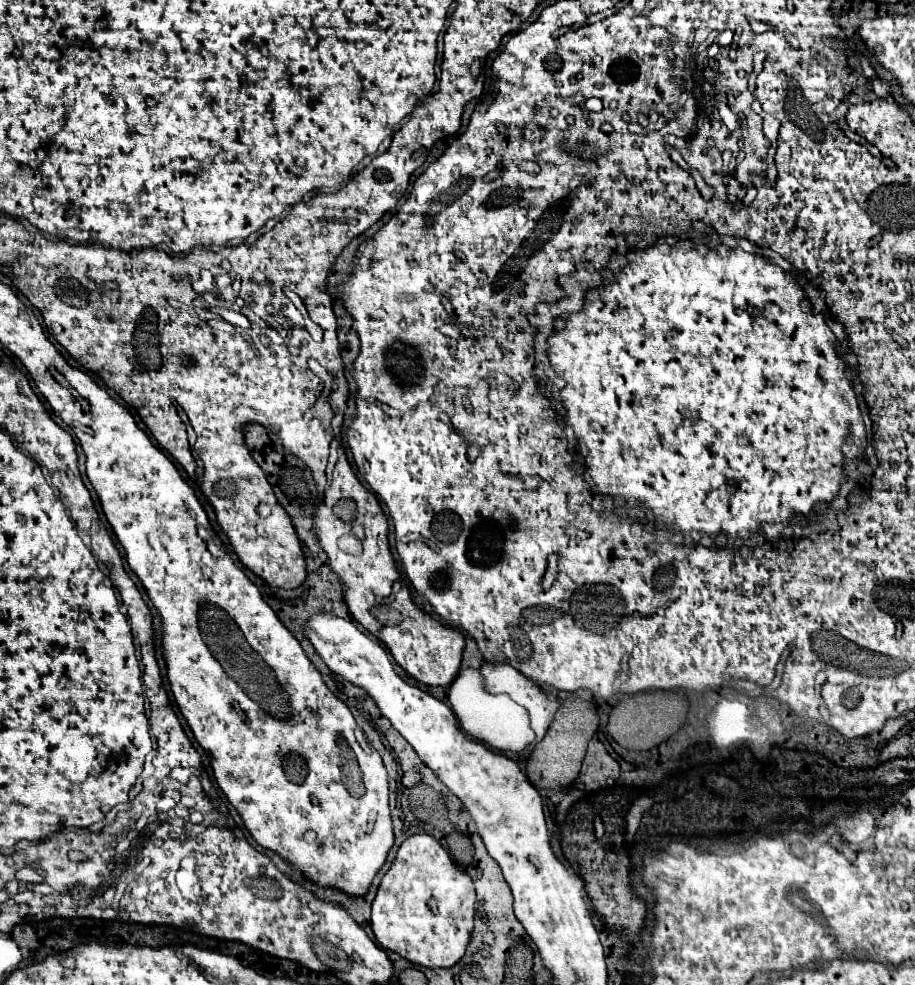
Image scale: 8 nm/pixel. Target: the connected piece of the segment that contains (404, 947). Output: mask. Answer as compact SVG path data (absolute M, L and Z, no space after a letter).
M427 833L407 837L373 899L371 929L383 949L399 953L413 965L437 969L463 959L475 919L475 887L443 845Z

